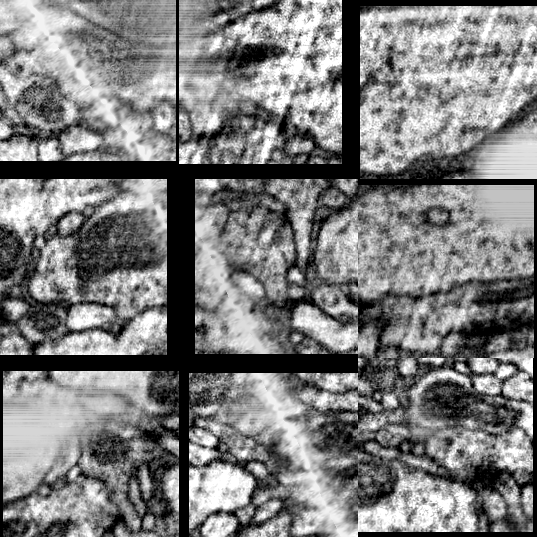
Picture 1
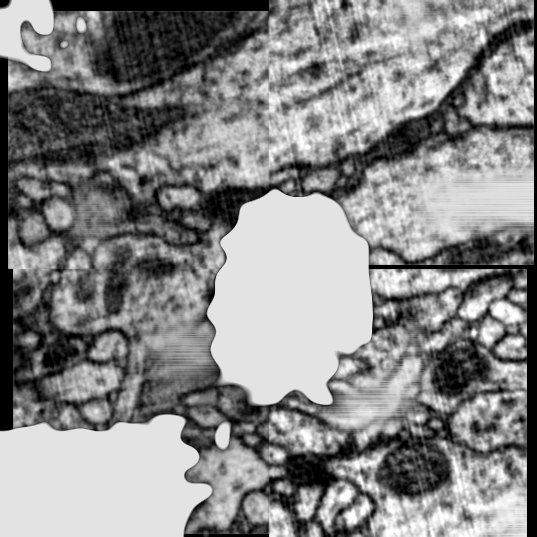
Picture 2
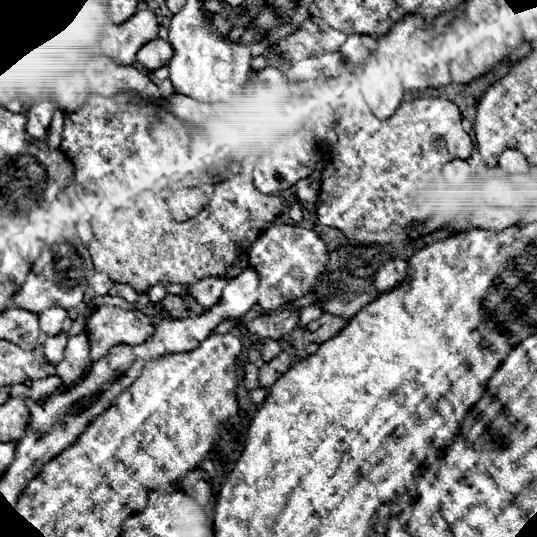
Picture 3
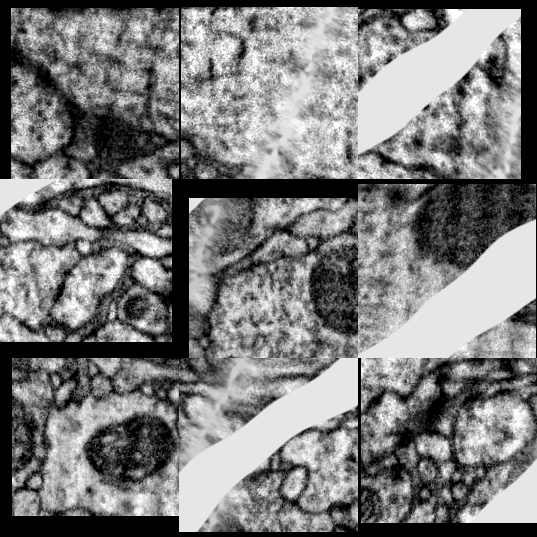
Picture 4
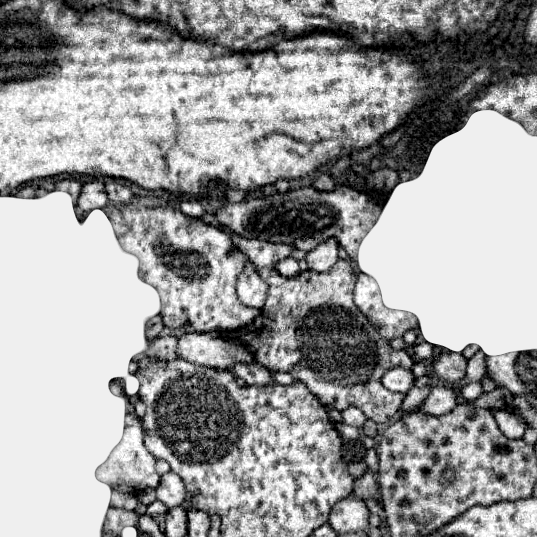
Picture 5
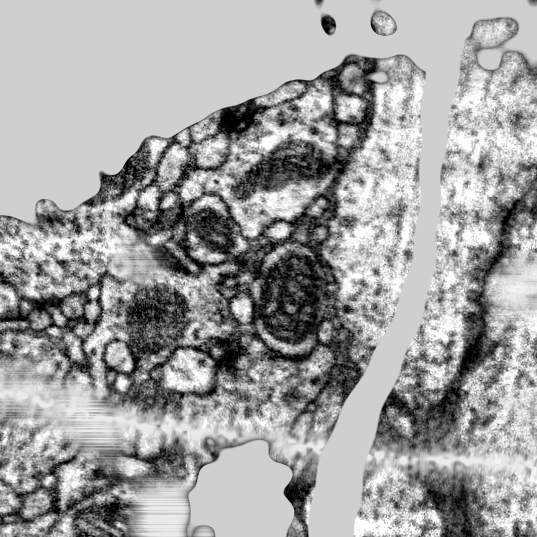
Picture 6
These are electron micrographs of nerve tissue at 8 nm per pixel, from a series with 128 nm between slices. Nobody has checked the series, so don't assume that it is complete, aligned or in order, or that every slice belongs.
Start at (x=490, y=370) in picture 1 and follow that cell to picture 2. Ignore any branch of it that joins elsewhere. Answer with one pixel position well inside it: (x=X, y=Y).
(x=491, y=331)

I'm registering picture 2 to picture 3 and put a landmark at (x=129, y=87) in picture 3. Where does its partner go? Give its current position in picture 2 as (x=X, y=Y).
(x=271, y=494)

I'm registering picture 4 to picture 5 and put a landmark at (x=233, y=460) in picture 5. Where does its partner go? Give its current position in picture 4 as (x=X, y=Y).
(x=323, y=330)

